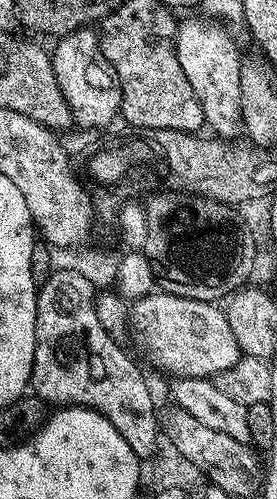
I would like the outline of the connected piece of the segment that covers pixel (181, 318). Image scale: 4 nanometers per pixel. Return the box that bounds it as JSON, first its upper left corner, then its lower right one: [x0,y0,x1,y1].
[127,290,243,378]

